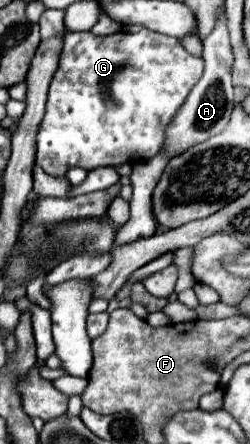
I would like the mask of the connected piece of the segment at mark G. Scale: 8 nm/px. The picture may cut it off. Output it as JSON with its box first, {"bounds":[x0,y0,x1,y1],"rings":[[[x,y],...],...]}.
{"bounds":[37,27,203,177],"rings":[[[145,27],[139,33],[119,31],[119,33],[105,35],[105,37],[97,37],[93,33],[71,33],[69,31],[65,35],[59,67],[53,75],[51,85],[49,85],[45,117],[41,121],[41,129],[37,131],[37,163],[43,167],[45,173],[49,173],[53,177],[65,177],[65,173],[71,167],[83,167],[83,169],[91,171],[91,169],[97,169],[97,167],[103,167],[103,165],[117,167],[117,165],[123,165],[123,163],[137,163],[137,161],[153,157],[161,149],[161,141],[165,141],[165,125],[169,125],[169,121],[173,121],[173,113],[177,113],[177,107],[181,107],[185,103],[189,89],[201,79],[201,73],[203,73],[203,61],[193,57],[191,53],[187,53],[179,39],[169,37],[169,35],[161,35],[161,33],[145,29]]]}

